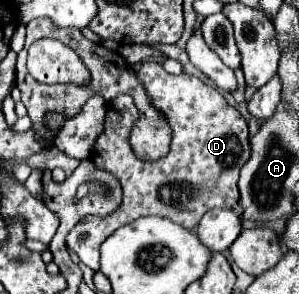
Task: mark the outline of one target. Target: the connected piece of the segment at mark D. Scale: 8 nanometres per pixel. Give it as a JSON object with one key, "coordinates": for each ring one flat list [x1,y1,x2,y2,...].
{"coordinates":[[143,63,137,71,137,79,151,97,151,105,173,129,171,149,159,161,141,161,129,143,131,129,139,117,133,98,120,95,109,103,105,131,95,141,91,159,97,167,111,171,119,179,123,187,123,205,109,217,87,217,67,235,67,247,93,271,99,271,99,245,115,229,139,217,169,217,187,229,195,229,207,211,217,207,233,209,239,203,239,171,251,157,247,123,217,89,187,73,169,75,159,63]]}

